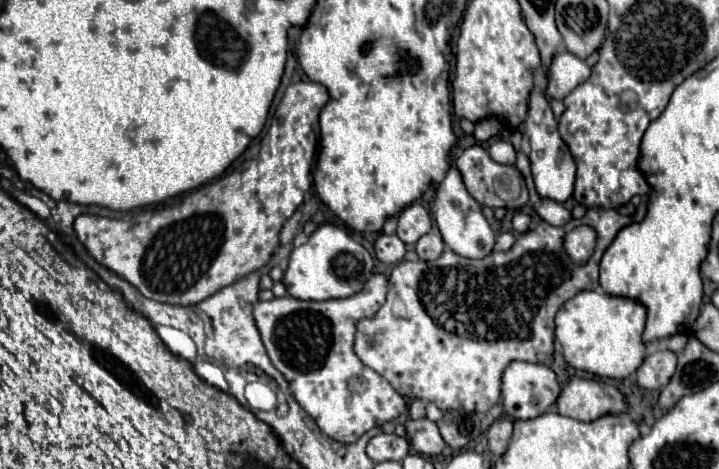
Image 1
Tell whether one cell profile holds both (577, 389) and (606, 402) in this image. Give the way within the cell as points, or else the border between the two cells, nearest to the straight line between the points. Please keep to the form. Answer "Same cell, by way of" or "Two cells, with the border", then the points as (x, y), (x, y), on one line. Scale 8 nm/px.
Same cell, by way of (591, 397)

